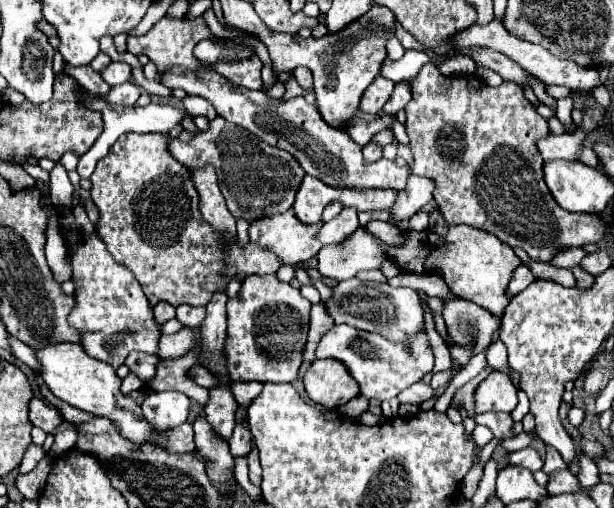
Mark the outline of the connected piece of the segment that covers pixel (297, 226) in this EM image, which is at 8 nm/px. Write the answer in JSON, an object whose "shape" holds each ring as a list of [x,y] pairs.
{"shape":[[[288,210],[284,214],[272,214],[250,224],[248,234],[252,244],[270,250],[282,264],[300,264],[316,256],[322,248],[314,238],[320,226],[322,222],[306,226],[294,216],[294,210]]]}

